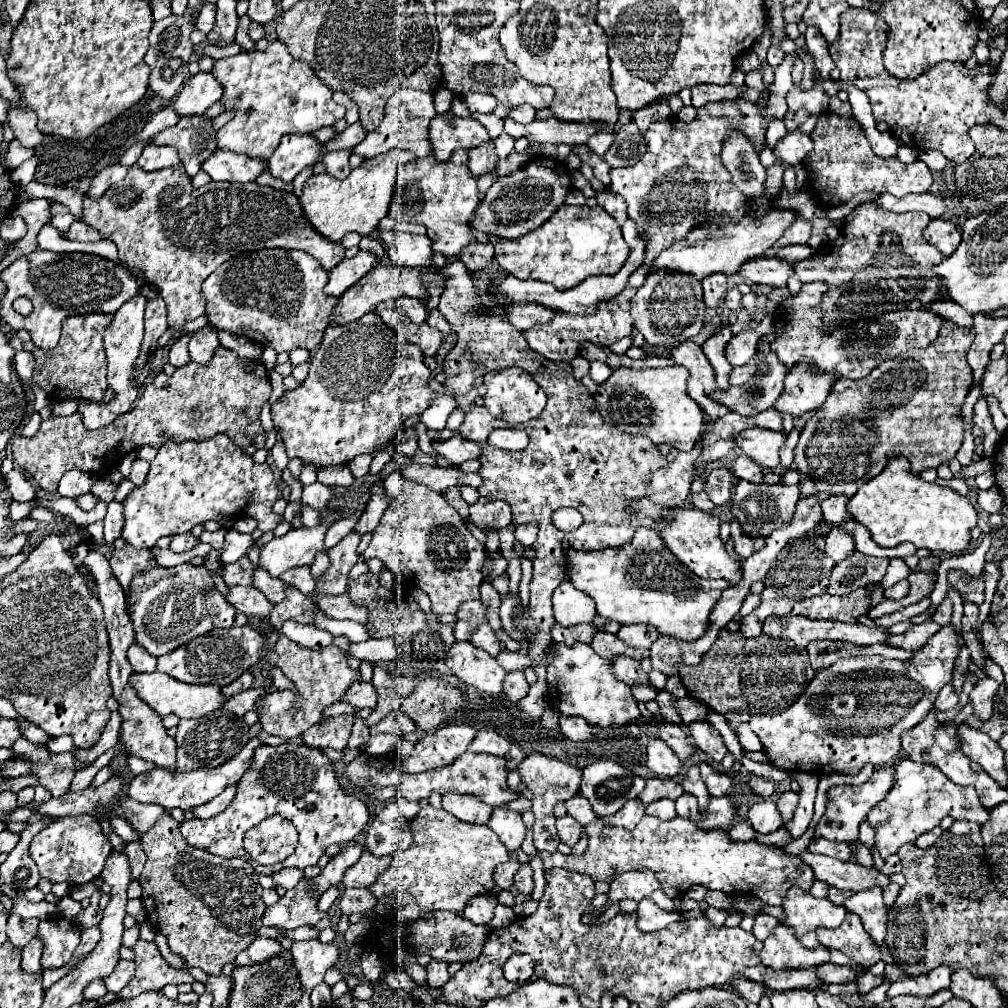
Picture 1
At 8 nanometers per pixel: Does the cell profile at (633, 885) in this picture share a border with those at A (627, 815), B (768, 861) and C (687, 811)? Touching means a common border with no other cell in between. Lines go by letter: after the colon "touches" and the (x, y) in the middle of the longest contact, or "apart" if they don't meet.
A: apart
B: touches (639, 870)
C: apart

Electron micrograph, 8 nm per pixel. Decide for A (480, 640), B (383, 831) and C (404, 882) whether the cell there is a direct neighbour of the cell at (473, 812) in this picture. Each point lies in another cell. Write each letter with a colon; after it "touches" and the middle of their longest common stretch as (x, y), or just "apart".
A: apart
B: apart
C: touches (462, 820)

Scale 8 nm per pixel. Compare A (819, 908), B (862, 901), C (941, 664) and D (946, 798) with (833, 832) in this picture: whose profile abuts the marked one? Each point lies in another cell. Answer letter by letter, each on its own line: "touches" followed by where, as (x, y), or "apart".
A: apart
B: apart
C: touches (883, 765)
D: touches (885, 794)

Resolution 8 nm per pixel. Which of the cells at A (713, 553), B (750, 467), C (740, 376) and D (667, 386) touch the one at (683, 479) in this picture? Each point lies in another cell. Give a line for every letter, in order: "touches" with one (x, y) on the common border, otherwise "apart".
A: touches (671, 507)
B: apart
C: apart
D: touches (686, 451)

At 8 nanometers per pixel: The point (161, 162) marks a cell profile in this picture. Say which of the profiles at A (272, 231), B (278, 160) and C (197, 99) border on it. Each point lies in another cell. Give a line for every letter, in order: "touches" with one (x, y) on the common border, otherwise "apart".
A: touches (155, 170)
B: apart
C: apart

